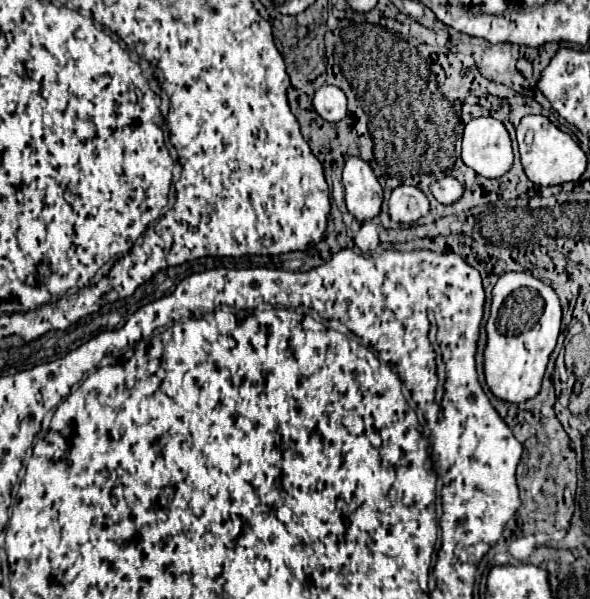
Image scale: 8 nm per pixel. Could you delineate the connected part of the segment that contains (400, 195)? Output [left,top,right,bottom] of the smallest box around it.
[388,186,428,224]

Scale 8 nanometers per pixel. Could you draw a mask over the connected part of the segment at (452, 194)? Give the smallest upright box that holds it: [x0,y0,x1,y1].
[432,176,464,204]

